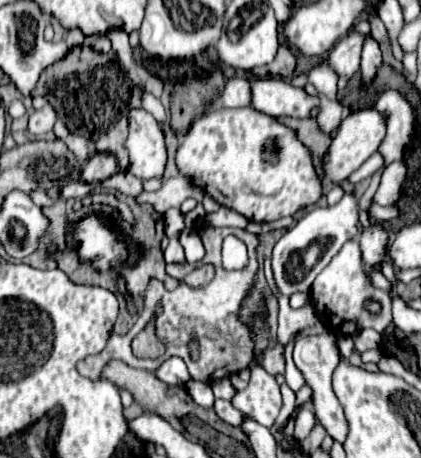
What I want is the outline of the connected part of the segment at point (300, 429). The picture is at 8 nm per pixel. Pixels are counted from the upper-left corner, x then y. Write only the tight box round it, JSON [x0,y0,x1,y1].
[294,408,316,442]

